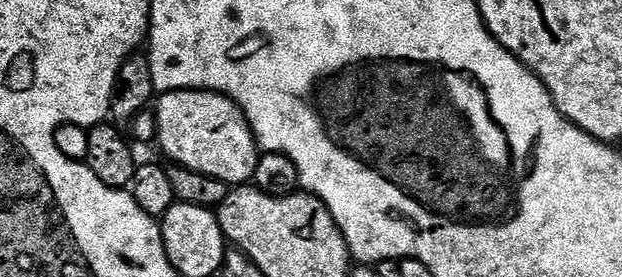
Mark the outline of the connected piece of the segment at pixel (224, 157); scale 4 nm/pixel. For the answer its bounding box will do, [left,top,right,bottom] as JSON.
[155,90,259,186]

